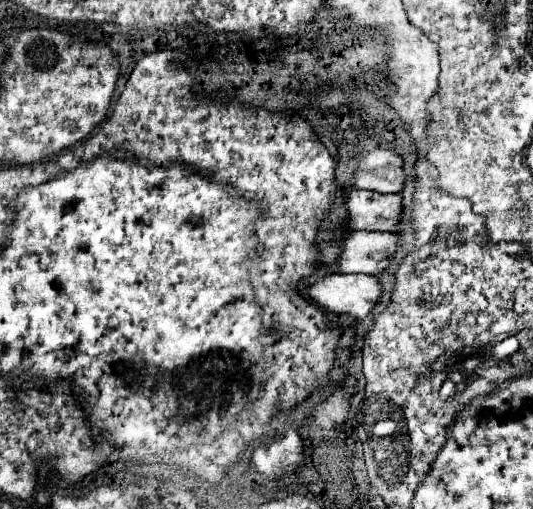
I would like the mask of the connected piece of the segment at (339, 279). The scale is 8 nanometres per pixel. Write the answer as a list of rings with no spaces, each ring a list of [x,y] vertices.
[[[330,274],[308,286],[308,296],[334,314],[364,318],[382,294],[378,280],[366,274]]]

